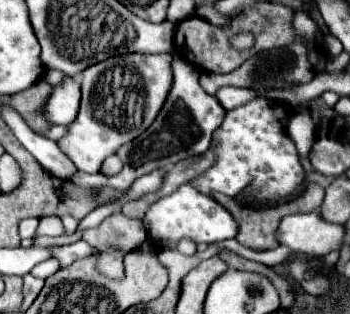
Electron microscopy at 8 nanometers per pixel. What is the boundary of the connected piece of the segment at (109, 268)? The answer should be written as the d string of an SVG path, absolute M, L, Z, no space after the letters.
M111 250L111 252L103 252L97 256L97 268L101 274L105 274L107 278L121 278L123 274L123 252L119 250Z

